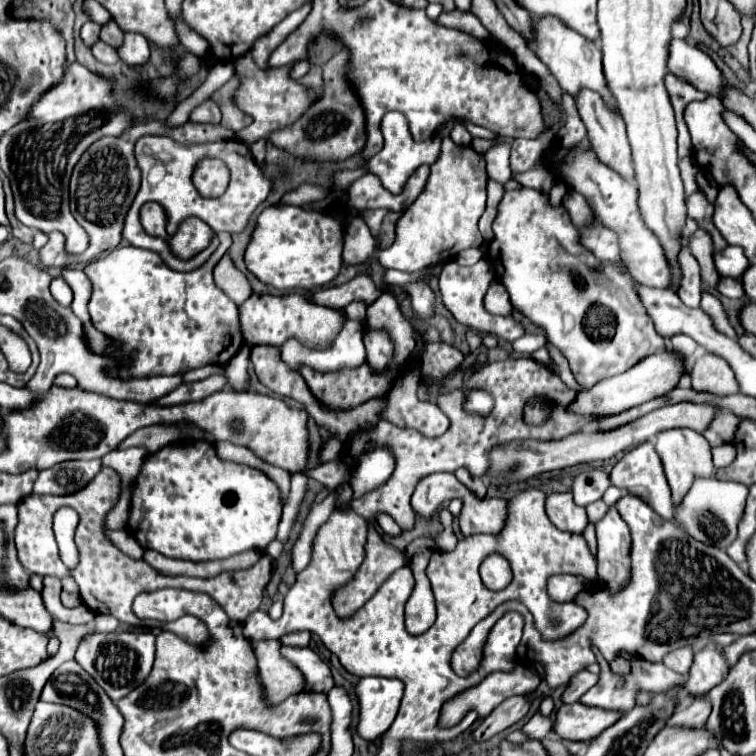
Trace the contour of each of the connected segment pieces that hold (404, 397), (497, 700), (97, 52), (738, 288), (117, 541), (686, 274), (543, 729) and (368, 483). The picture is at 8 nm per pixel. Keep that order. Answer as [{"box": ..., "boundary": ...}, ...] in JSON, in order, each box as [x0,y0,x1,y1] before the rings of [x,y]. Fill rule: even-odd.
[{"box":[384,377,450,439],"boundary":[[[406,377],[388,393],[384,419],[404,429],[416,429],[430,439],[442,437],[450,425],[448,417],[434,403],[424,403],[414,395],[414,381]]]},{"box":[438,665,542,727],"boundary":[[[516,665],[512,673],[490,673],[486,679],[482,679],[482,683],[462,691],[462,693],[456,695],[454,698],[444,703],[441,713],[440,721],[438,721],[438,727],[454,727],[458,725],[466,713],[470,711],[476,711],[478,713],[478,719],[484,719],[490,715],[490,711],[500,705],[504,699],[512,697],[512,695],[526,695],[526,693],[532,693],[538,689],[538,685],[542,683],[542,679],[528,667],[524,665]]]},{"box":[92,41,118,65],"boundary":[[[97,41],[92,47],[94,49],[94,53],[92,54],[100,63],[112,65],[112,63],[118,61],[118,53],[116,53],[116,49],[114,49],[112,45],[108,45],[108,43],[104,43],[104,41]],[[95,45],[96,49],[94,49]]]},{"box":[718,277,744,299],"boundary":[[[722,277],[718,283],[718,291],[730,299],[744,299],[744,289],[742,289],[742,281],[740,279],[732,279],[732,277]]]},{"box":[106,531,144,559],"boundary":[[[108,531],[106,537],[108,537],[122,553],[126,553],[128,557],[142,559],[144,549],[142,549],[142,547],[136,543],[136,539],[132,539],[132,535],[128,535],[126,531]]]},{"box":[676,249,702,309],"boundary":[[[684,249],[678,255],[678,267],[680,267],[680,287],[676,293],[684,305],[696,309],[700,303],[700,291],[702,291],[700,265],[694,259],[694,255],[688,249]]]},{"box":[522,713,552,739],"boundary":[[[536,713],[522,729],[524,733],[530,735],[530,739],[544,739],[548,737],[548,733],[552,731],[552,719],[546,719],[542,717],[540,713]]]},{"box":[343,447,394,509],"boundary":[[[388,447],[366,451],[352,469],[350,487],[353,489],[353,499],[344,504],[343,509],[349,509],[352,501],[366,495],[374,487],[384,485],[388,473],[394,473],[394,453],[390,453]]]}]

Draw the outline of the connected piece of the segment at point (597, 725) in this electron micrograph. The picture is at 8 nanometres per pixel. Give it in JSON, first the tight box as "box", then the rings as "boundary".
{"box":[554,703,622,741],"boundary":[[[582,703],[562,705],[554,721],[554,731],[562,739],[592,741],[594,737],[598,737],[598,733],[602,733],[602,729],[608,729],[610,725],[614,725],[618,717],[622,717],[622,713],[594,709]]]}

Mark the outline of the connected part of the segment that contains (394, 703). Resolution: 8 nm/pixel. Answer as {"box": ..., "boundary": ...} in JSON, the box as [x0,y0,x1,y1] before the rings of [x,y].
{"box":[356,677,404,741],"boundary":[[[362,677],[356,685],[360,721],[356,733],[366,741],[376,741],[396,719],[404,685],[398,679]]]}

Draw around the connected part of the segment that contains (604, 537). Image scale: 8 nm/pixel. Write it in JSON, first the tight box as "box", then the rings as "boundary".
{"box":[596,505,630,593],"boundary":[[[610,505],[606,517],[596,523],[596,537],[598,577],[612,593],[618,593],[630,581],[630,529],[622,523],[616,505]]]}

